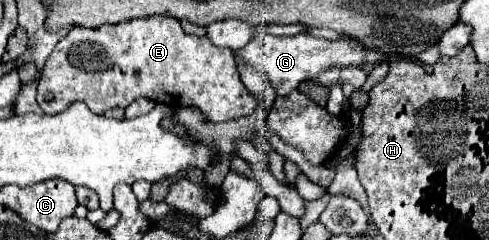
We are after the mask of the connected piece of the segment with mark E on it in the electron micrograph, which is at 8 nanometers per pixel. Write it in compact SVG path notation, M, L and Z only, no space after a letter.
M173 16L135 18L115 26L101 26L97 30L81 26L71 28L47 58L37 86L37 102L45 114L59 114L71 102L83 102L95 114L105 114L111 108L127 108L139 96L167 104L171 108L195 106L205 114L207 120L213 122L227 122L233 118L249 116L259 104L253 92L249 92L239 78L233 50L215 46L207 36L199 38L185 34L179 20Z

